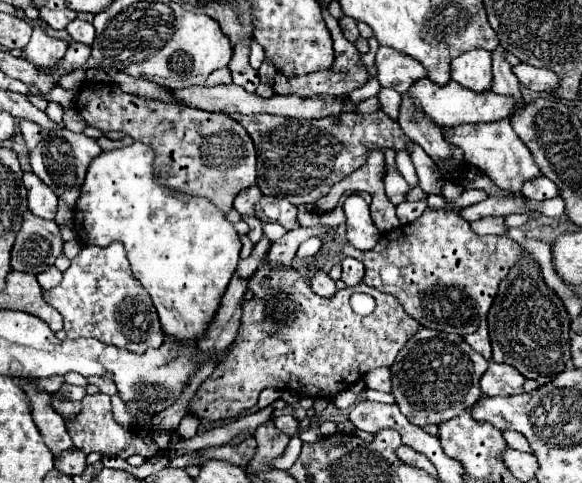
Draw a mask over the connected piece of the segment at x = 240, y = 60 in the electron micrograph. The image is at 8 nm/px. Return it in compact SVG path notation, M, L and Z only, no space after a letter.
M242 40L234 46L234 56L228 64L230 74L234 84L242 86L246 92L256 92L258 84L260 84L260 76L258 72L248 64L248 56L250 56L250 40Z

